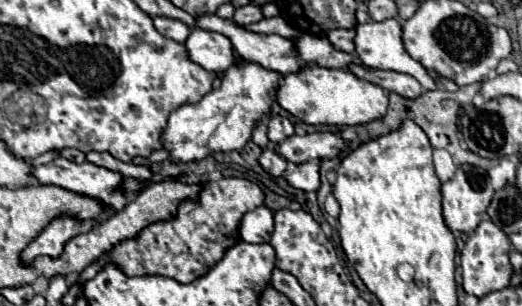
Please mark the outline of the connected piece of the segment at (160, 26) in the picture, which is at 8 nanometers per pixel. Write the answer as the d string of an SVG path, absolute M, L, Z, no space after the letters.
M152 17L156 31L160 31L160 35L174 39L178 43L184 43L184 39L188 37L190 27L186 23L180 23L178 19L168 19L168 17Z

